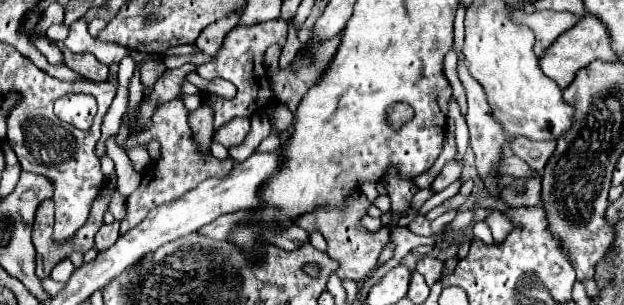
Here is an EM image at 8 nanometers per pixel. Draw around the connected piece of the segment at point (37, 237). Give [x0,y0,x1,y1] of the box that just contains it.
[33,199,73,279]

